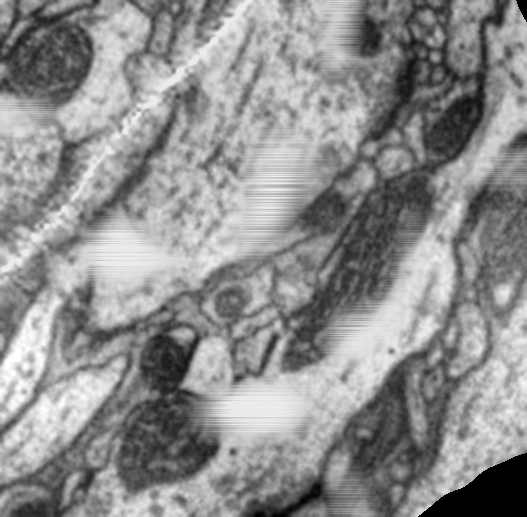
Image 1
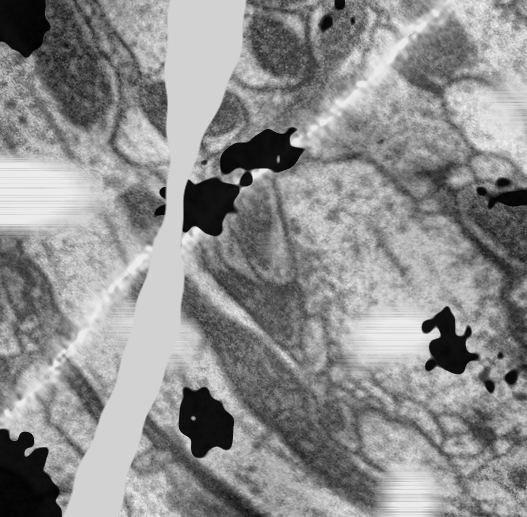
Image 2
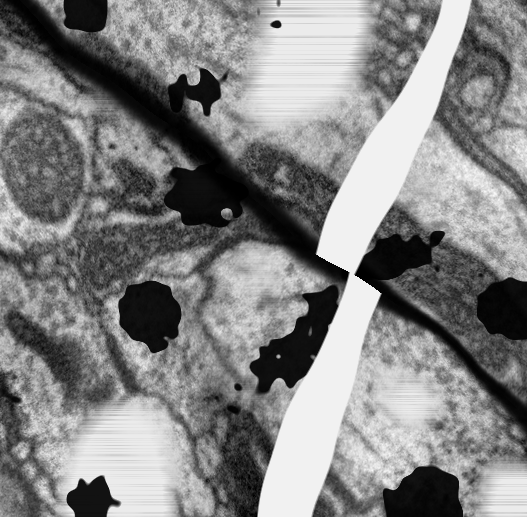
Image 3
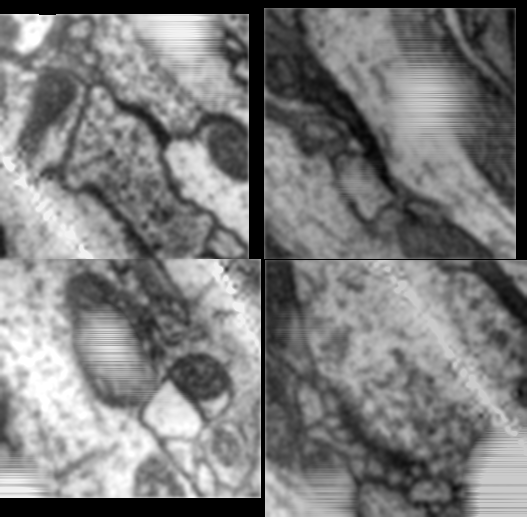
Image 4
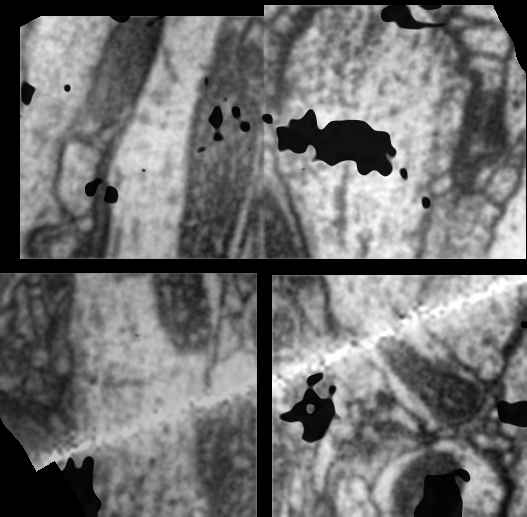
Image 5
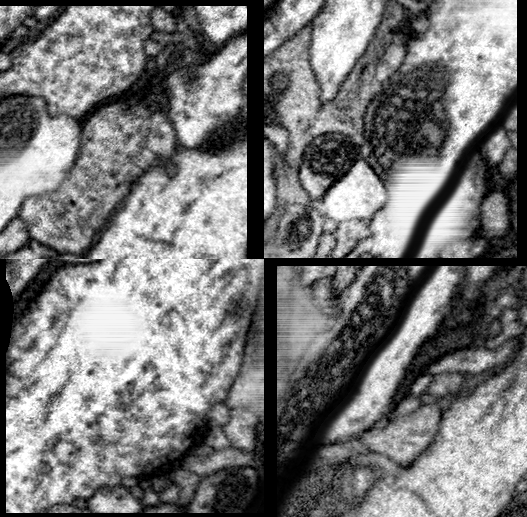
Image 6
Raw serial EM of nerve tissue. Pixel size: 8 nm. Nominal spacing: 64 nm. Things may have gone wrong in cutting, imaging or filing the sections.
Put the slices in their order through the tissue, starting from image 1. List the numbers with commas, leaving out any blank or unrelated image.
1, 6, 4, 5, 3, 2

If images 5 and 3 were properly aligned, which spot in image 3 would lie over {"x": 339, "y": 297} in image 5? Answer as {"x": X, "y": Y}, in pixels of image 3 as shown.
{"x": 249, "y": 242}

